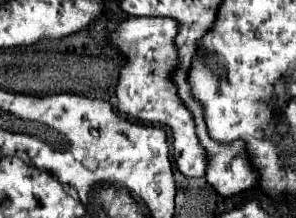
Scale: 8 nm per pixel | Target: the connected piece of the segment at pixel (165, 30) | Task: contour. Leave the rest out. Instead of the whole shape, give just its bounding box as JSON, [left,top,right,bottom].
[108,17,206,177]

